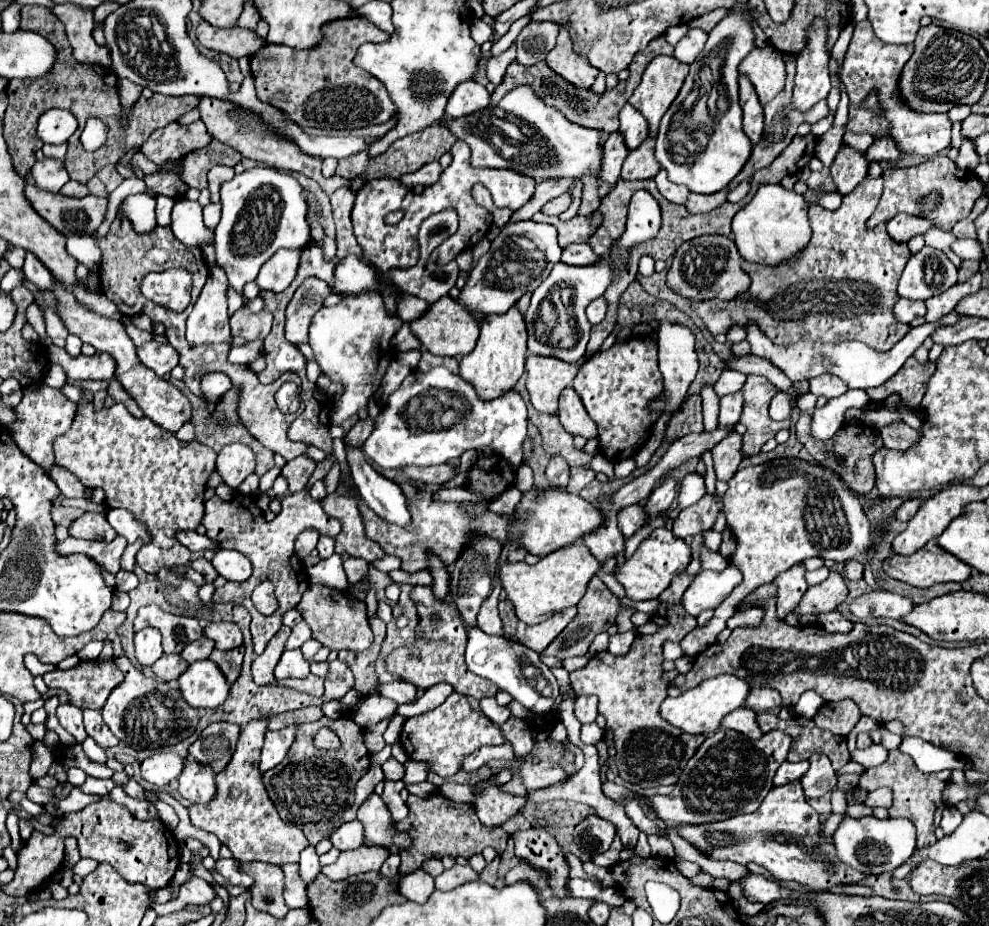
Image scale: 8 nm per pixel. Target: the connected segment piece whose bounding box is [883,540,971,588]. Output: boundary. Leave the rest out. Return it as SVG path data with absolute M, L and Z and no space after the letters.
M929 540L921 550L903 558L893 554L883 562L883 572L889 578L901 580L915 588L929 588L939 582L965 582L971 568L947 554L935 540Z

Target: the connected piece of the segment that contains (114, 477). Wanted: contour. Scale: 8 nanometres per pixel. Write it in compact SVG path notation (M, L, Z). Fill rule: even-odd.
M85 402L77 406L73 424L69 430L55 438L53 442L55 464L69 470L73 476L81 480L85 488L103 488L105 506L107 508L125 508L139 516L139 520L151 530L153 540L143 545L136 556L136 562L147 572L155 574L159 566L183 566L189 562L191 552L185 546L175 542L175 532L179 530L195 530L203 518L203 492L209 474L215 468L217 454L199 442L179 442L175 434L167 434L159 430L149 418L133 418L123 404L115 404L111 408L95 410L93 404Z

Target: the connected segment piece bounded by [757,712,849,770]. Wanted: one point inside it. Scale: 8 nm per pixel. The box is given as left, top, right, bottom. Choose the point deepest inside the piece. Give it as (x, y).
(807, 739)

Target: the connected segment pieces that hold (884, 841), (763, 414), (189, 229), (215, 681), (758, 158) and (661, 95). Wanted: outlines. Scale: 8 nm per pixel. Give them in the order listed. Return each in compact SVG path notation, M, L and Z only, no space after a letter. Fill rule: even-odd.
M873 816L853 820L845 818L835 836L833 836L837 854L851 868L869 874L869 872L891 872L899 868L915 850L915 826L905 818L885 818L877 820Z
M748 375L741 391L744 404L739 422L746 426L742 450L746 456L753 456L759 454L761 446L775 438L781 428L789 428L789 422L773 422L769 418L767 408L779 388L767 378Z
M185 197L176 200L171 214L171 230L175 237L187 247L211 244L214 240L214 230L207 228L203 222L203 207L198 201Z
M211 660L191 664L177 682L183 698L193 708L217 708L229 692L229 682Z
M789 62L787 64L787 80L785 80L785 86L783 86L783 90L771 100L771 102L767 102L765 104L765 132L763 132L763 138L761 138L761 142L759 144L755 144L753 146L753 152L751 152L751 156L749 156L749 160L747 160L747 164L743 166L743 170L739 172L739 176L735 178L735 182L731 182L731 186L727 188L727 190L731 190L731 188L735 188L739 182L743 182L745 178L751 178L757 170L761 170L761 168L765 168L765 166L769 166L787 146L789 146L789 128L797 128L799 124L803 124L803 122L809 122L809 124L815 124L815 122L819 122L821 118L825 118L827 114L829 114L829 108L827 108L827 102L823 100L823 102L819 102L819 104L815 104L811 110L807 110L807 112L801 112L801 110L795 110L793 106L791 106L792 101L792 93L794 88L794 78L796 74L796 62Z
M655 56L647 66L641 84L627 100L631 106L635 106L635 110L639 110L647 118L651 138L657 136L659 122L671 102L677 98L687 74L689 66L675 62L675 58Z

